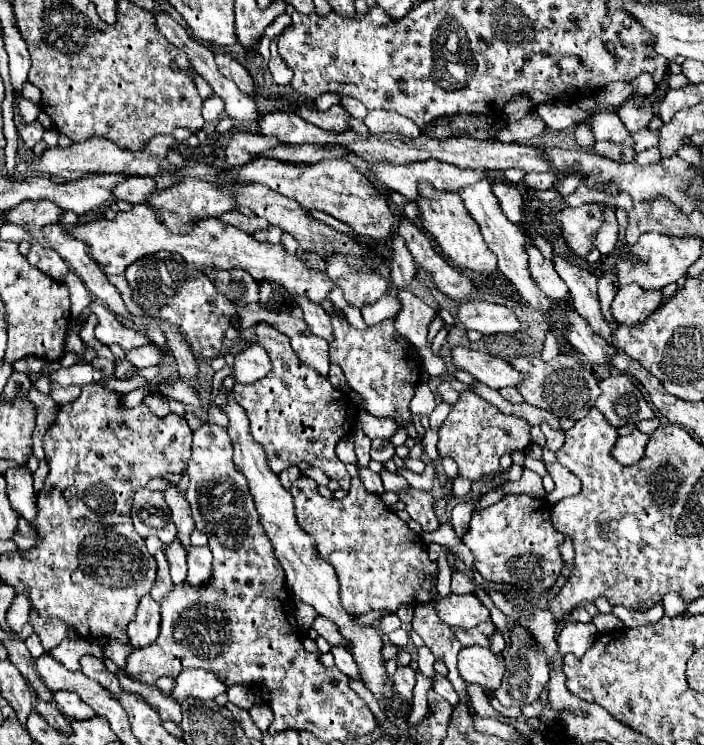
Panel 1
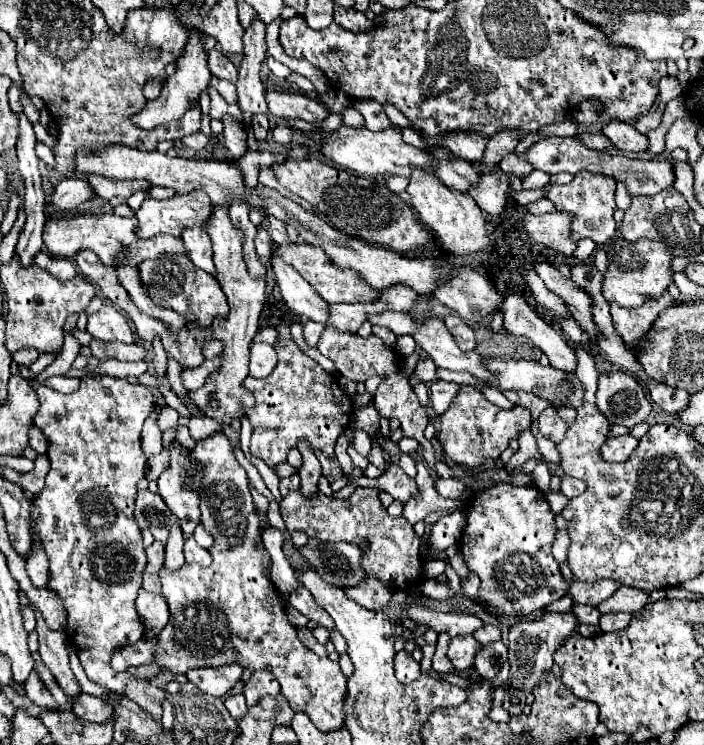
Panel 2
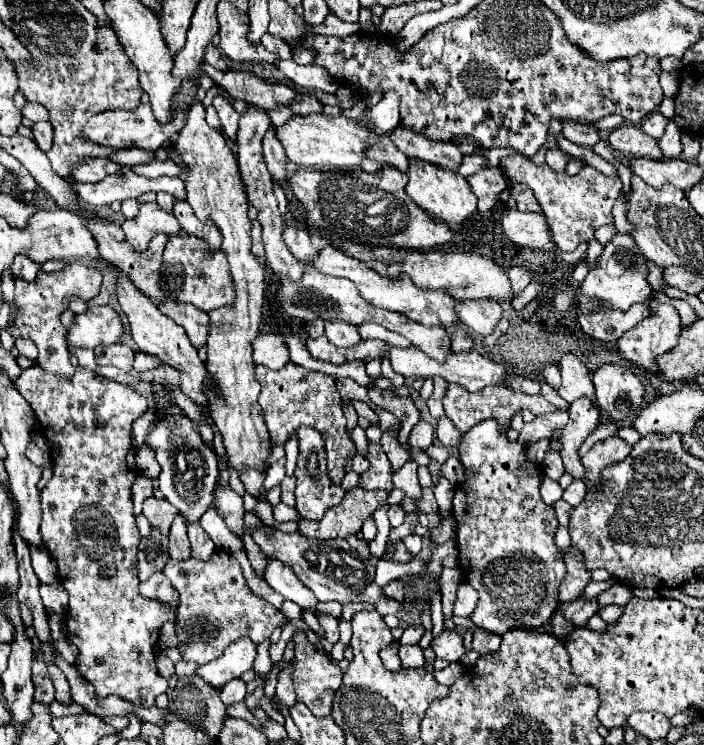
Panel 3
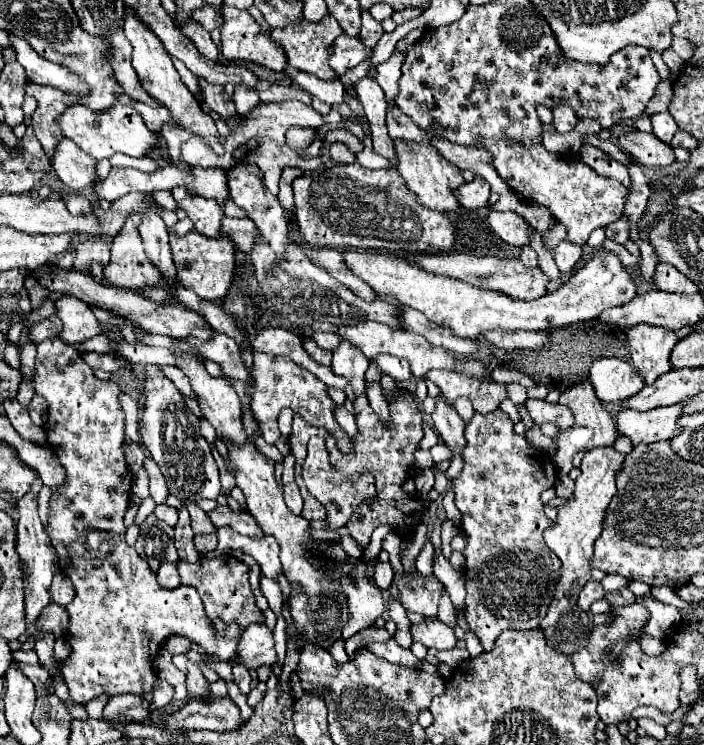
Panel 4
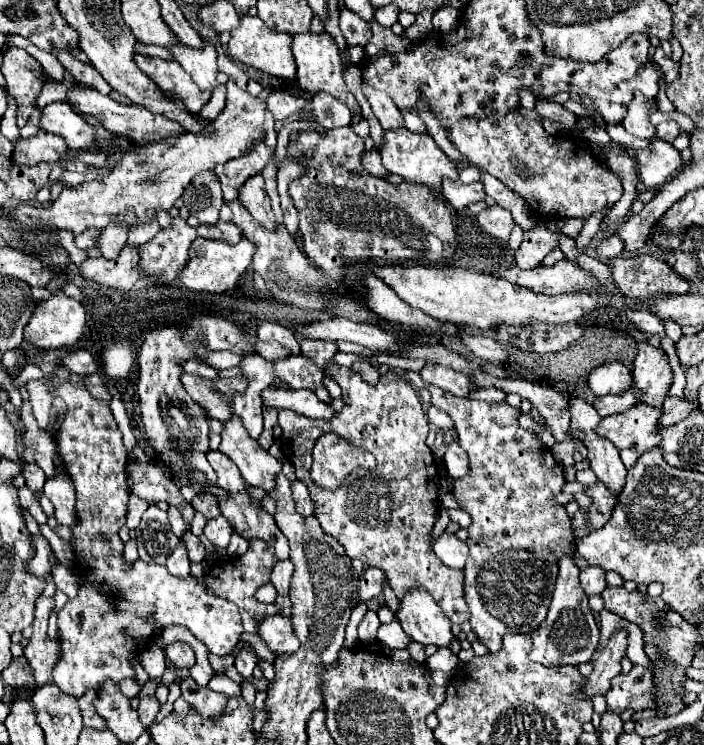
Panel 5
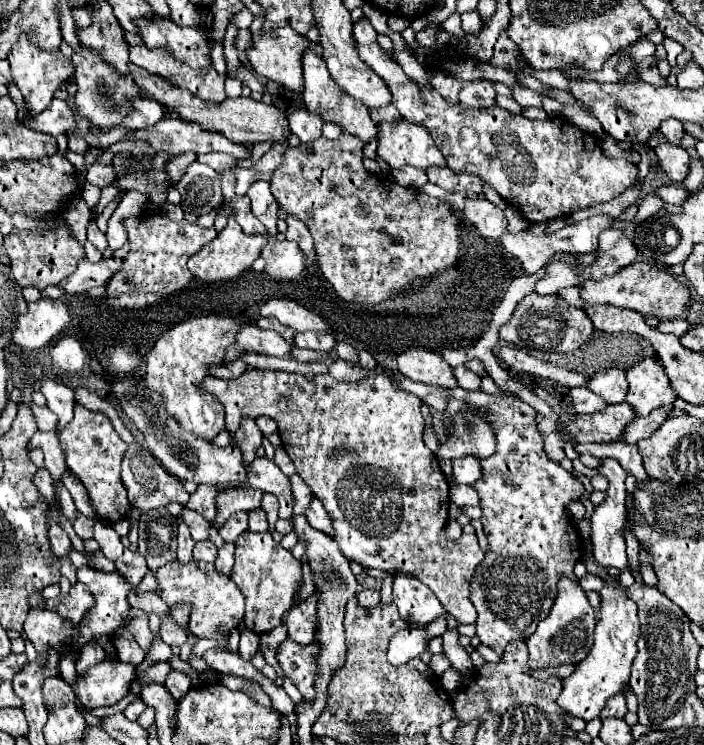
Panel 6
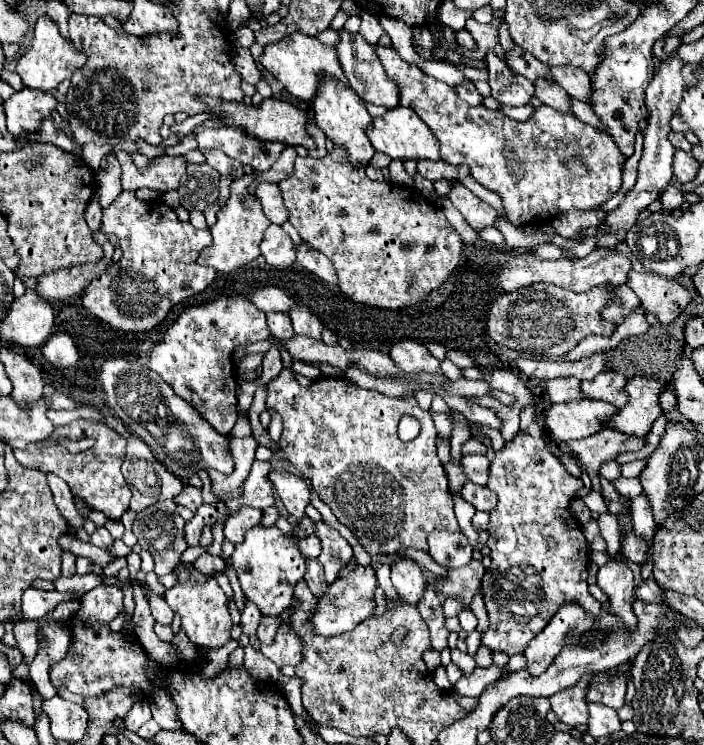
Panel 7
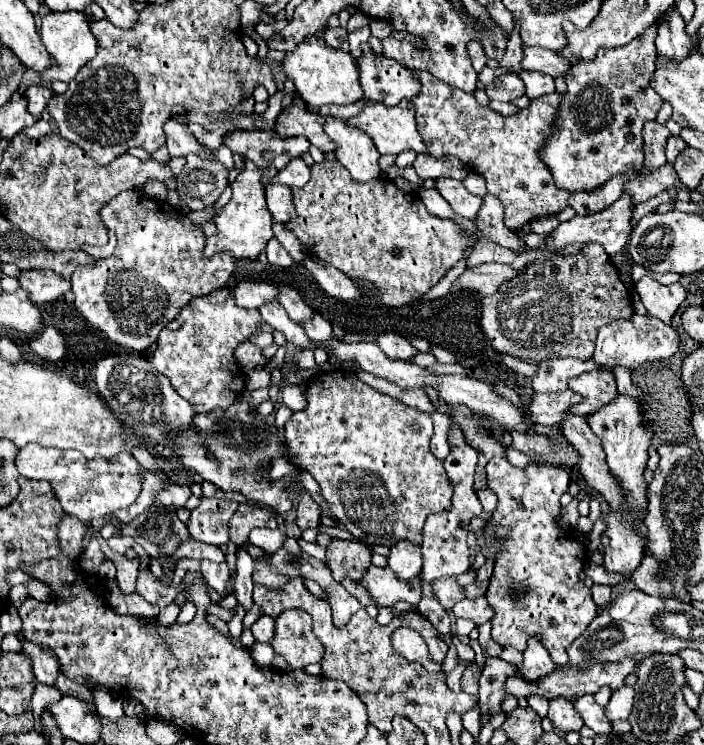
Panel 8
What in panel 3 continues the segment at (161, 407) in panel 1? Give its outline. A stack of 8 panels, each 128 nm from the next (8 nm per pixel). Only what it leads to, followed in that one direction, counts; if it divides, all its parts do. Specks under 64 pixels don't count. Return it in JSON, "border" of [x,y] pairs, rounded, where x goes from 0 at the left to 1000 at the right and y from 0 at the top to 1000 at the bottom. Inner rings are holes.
{"border":[[[202,596],[202,601],[196,601],[196,607],[193,607],[193,623],[196,623],[199,636],[210,639],[213,644],[222,642],[224,634],[227,634],[227,626],[224,626],[224,620],[219,615],[219,604],[210,596]]]}

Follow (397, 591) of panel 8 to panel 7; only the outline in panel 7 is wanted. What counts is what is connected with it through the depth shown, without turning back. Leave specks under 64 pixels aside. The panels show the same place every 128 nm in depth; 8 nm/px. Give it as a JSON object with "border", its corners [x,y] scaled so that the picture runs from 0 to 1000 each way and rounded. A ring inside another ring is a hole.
{"border":[[[509,760],[497,773],[480,776],[477,781],[466,784],[466,789],[460,792],[457,800],[452,800],[449,813],[440,821],[443,848],[455,854],[477,854],[477,851],[500,846],[509,835],[514,835],[517,830],[523,830],[531,821],[534,811],[531,811],[528,797],[534,787],[537,787],[537,779],[534,779],[531,765],[517,762],[517,760]]]}

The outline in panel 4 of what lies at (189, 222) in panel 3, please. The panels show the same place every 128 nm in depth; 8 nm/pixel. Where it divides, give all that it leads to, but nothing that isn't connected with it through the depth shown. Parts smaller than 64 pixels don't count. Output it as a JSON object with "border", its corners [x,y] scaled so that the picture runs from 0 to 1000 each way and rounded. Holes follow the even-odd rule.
{"border":[[[250,250],[250,255],[244,255],[244,263],[253,271],[253,277],[259,282],[264,282],[267,293],[276,298],[278,311],[284,311],[287,317],[295,317],[295,319],[315,319],[318,317],[315,314],[318,285],[307,268],[273,263],[273,260],[261,258],[259,250]]]}

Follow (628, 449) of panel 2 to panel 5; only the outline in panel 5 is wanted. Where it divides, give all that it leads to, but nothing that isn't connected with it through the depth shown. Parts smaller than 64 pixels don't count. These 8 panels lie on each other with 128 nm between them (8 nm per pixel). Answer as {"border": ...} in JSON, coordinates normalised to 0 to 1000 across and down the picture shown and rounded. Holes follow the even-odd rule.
{"border":[[[852,644],[832,652],[830,663],[841,671],[841,677],[832,685],[827,685],[835,695],[835,709],[841,714],[841,711],[855,709],[864,701],[869,682],[875,677],[875,663],[869,658],[864,658],[864,652],[858,652],[858,647],[852,647]],[[818,719],[810,730],[810,738],[804,738],[793,754],[795,768],[793,768],[793,776],[787,784],[787,797],[784,797],[778,827],[753,851],[759,859],[756,872],[753,872],[753,886],[767,889],[773,894],[790,894],[790,891],[815,891],[818,894],[818,891],[835,889],[849,867],[852,846],[849,846],[847,832],[835,816],[835,803],[827,795],[827,787],[821,781],[824,762],[818,760],[815,746],[818,746]]]}

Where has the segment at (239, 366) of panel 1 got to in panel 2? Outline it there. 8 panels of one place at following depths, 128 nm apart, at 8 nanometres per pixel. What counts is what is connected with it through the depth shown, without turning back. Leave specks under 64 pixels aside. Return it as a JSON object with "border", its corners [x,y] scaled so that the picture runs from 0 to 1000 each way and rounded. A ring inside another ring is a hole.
{"border":[[[358,462],[355,467],[355,502],[358,507],[378,507],[392,491],[392,472],[384,462]]]}

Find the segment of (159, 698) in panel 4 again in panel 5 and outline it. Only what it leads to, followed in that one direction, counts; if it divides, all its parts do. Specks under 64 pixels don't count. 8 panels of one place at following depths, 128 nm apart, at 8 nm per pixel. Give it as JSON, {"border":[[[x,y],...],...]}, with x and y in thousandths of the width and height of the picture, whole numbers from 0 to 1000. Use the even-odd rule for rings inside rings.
{"border":[[[216,864],[210,872],[205,872],[205,878],[199,878],[199,889],[216,913],[224,913],[233,905],[236,883],[233,883],[233,872],[227,867]],[[207,934],[199,940],[199,948],[196,948],[196,958],[199,958],[199,969],[205,977],[213,977],[213,972],[219,969],[219,964],[224,961],[227,956],[227,942],[222,940],[222,934]]]}

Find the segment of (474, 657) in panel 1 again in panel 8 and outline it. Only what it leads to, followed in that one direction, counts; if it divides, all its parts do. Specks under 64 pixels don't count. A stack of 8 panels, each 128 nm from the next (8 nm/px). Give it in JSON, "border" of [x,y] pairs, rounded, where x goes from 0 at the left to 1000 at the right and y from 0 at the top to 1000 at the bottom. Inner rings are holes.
{"border":[[[565,728],[563,733],[554,736],[551,760],[563,770],[563,776],[574,781],[582,781],[585,776],[597,773],[599,765],[597,733],[585,728]]]}

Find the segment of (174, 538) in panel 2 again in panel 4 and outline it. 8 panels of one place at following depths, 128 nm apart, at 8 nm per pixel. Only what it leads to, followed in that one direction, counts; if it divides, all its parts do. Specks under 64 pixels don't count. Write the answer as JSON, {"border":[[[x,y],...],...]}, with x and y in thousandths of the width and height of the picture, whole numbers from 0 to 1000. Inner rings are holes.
{"border":[[[256,682],[253,685],[253,703],[250,703],[250,738],[253,738],[253,746],[256,752],[264,752],[264,754],[278,754],[284,749],[284,744],[278,741],[276,730],[273,730],[273,722],[276,722],[276,714],[273,714],[273,706],[270,706],[270,693],[267,693],[267,685],[264,682]]]}

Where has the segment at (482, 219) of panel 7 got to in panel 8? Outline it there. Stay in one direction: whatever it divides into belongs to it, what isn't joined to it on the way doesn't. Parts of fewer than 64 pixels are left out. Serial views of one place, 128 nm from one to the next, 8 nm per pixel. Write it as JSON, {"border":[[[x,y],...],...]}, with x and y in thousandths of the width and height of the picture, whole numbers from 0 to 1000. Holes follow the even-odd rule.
{"border":[[[622,239],[619,252],[651,290],[659,290],[668,295],[673,295],[679,290],[679,282],[685,277],[685,266],[676,260],[668,260],[653,242]]]}

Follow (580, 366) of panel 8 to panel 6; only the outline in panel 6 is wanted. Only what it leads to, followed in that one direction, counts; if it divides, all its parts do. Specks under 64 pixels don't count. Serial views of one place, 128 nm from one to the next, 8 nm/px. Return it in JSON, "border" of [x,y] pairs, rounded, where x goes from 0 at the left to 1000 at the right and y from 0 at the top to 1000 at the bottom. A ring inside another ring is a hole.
{"border":[[[832,518],[813,521],[810,532],[815,537],[815,548],[818,548],[821,556],[847,556],[847,553],[852,553],[852,550],[858,550],[864,545],[864,540],[858,540],[855,532],[844,529]]]}

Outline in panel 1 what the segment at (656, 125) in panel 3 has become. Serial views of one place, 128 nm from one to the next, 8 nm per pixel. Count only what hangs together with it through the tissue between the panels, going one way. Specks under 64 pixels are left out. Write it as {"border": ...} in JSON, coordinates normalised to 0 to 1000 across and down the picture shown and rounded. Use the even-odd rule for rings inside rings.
{"border":[[[901,126],[881,140],[881,148],[875,153],[881,156],[881,161],[892,177],[906,177],[906,174],[918,172],[929,156],[926,134],[923,134],[923,129]]]}

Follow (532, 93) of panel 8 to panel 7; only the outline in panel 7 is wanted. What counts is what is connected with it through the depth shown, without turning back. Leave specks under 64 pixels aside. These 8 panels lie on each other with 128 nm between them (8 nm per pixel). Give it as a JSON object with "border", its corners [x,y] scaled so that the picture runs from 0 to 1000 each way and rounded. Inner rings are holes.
{"border":[[[773,105],[761,107],[761,132],[770,140],[778,140],[795,150],[813,150],[810,145],[810,129],[787,110],[778,110]]]}

